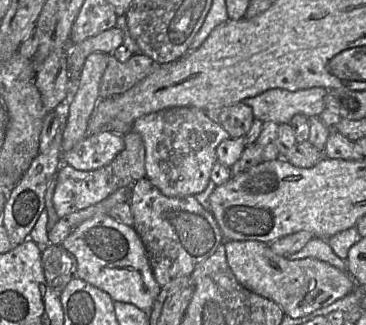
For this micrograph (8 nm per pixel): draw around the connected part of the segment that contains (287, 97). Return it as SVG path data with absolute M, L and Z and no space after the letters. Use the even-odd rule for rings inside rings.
M321 87L289 91L281 88L267 90L257 96L246 98L242 103L251 107L254 118L263 122L290 124L296 114L311 118L325 110L324 98L328 90Z

